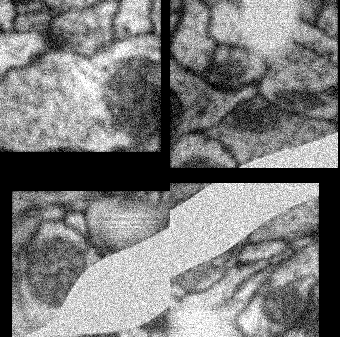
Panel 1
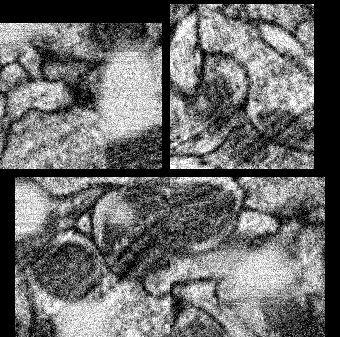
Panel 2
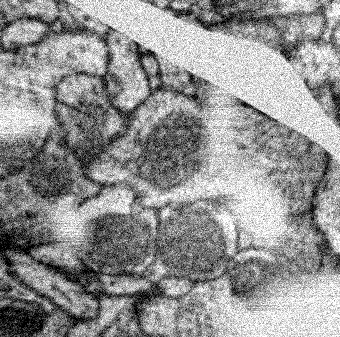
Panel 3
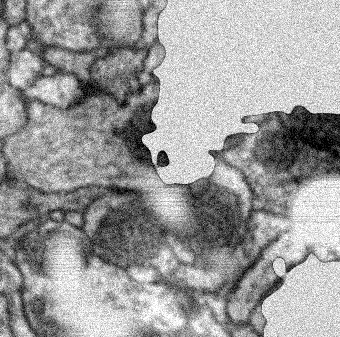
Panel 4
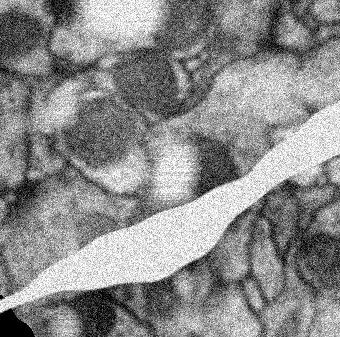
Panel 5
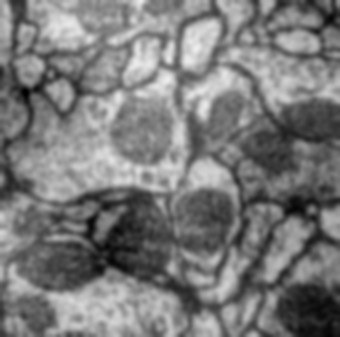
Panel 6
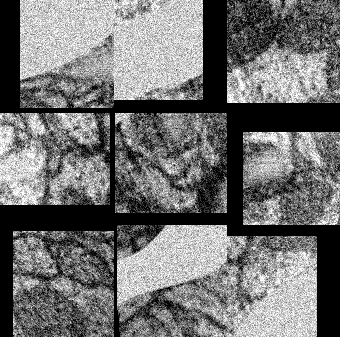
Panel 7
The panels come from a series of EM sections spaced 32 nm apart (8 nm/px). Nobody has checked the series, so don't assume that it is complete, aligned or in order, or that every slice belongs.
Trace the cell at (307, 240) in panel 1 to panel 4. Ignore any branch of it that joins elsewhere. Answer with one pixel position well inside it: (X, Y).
(291, 249)

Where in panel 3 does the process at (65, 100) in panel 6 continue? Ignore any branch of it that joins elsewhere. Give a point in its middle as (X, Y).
(309, 63)

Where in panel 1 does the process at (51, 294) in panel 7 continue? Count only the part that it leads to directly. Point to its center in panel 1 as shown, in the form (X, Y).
(70, 104)

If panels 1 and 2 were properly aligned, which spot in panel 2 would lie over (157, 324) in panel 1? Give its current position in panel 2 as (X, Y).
(129, 270)

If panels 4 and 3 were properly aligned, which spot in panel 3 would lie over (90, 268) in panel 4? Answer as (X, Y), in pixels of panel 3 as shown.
(226, 291)

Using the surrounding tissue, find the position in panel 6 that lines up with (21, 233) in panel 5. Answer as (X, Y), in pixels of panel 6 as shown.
(330, 185)

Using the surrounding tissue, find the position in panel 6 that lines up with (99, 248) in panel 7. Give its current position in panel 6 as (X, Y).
(84, 60)

